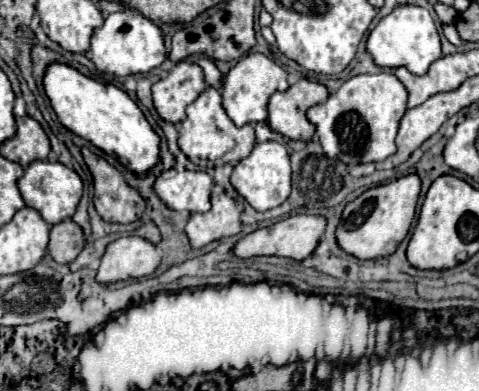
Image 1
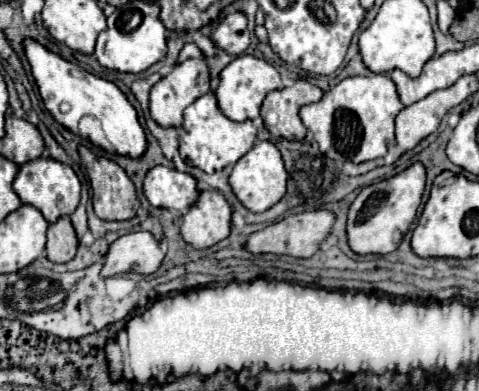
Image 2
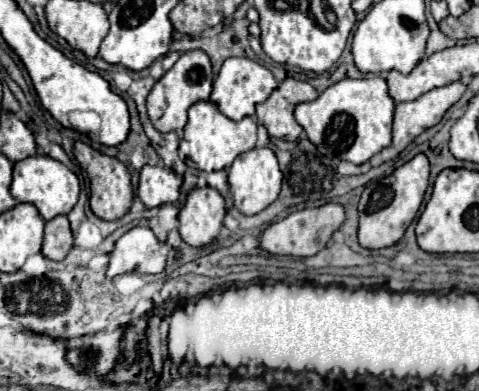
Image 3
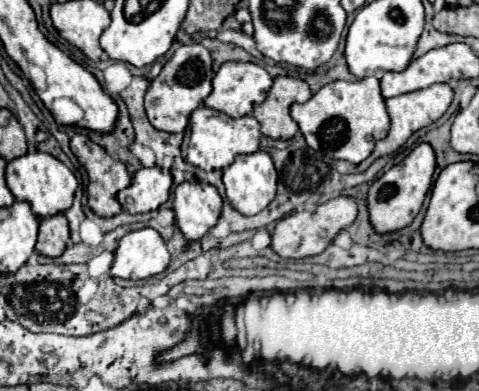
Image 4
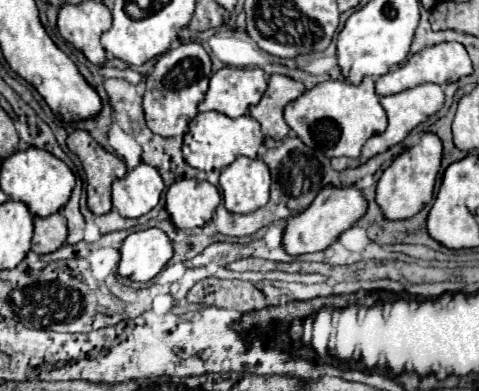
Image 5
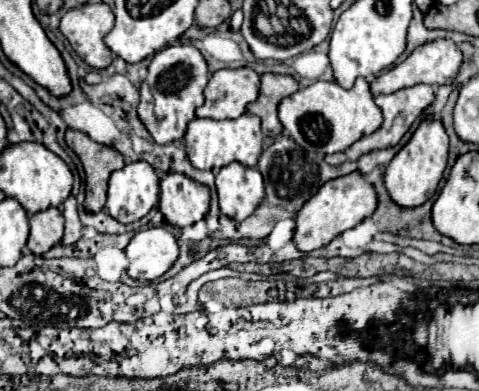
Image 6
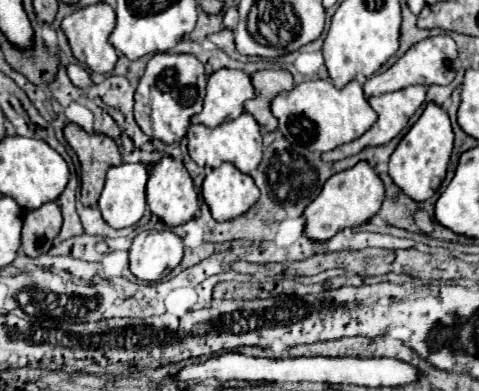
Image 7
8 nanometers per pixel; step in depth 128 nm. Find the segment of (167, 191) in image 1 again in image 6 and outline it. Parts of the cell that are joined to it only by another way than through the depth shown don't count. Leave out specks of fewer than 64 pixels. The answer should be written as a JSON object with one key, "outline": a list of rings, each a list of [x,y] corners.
{"outline":[[[128,162],[108,180],[106,212],[120,224],[144,218],[158,204],[158,176],[148,162]]]}

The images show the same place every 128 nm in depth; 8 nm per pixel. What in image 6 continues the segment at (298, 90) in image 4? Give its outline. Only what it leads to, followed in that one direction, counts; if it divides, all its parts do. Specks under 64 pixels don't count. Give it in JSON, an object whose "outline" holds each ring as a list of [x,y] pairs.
{"outline":[[[262,74],[260,76],[260,94],[248,104],[248,112],[262,120],[262,132],[266,136],[276,138],[282,132],[282,124],[278,120],[278,104],[282,98],[294,94],[298,90],[298,82],[286,74]]]}

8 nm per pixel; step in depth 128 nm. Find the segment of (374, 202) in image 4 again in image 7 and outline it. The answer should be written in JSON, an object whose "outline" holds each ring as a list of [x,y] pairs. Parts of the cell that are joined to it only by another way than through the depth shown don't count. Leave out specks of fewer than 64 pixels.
{"outline":[[[428,102],[422,116],[408,130],[408,134],[404,134],[404,138],[400,140],[400,144],[396,146],[396,150],[390,156],[392,180],[412,200],[416,200],[416,202],[428,200],[438,190],[438,186],[442,184],[442,180],[446,176],[452,146],[454,146],[454,132],[452,132],[452,126],[450,126],[448,112],[444,108],[440,108],[436,102]]]}

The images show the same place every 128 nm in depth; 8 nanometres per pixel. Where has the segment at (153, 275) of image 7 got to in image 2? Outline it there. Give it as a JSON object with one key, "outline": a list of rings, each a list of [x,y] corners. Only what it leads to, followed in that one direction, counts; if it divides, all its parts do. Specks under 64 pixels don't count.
{"outline":[[[130,232],[110,244],[104,260],[102,278],[124,272],[154,274],[164,260],[164,254],[150,232]]]}

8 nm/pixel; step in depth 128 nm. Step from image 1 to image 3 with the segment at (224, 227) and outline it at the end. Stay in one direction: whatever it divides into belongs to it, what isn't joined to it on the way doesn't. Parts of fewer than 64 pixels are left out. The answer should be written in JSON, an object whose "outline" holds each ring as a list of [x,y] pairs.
{"outline":[[[210,186],[190,190],[178,214],[182,240],[196,248],[210,244],[222,228],[224,214],[226,206],[218,190]]]}

